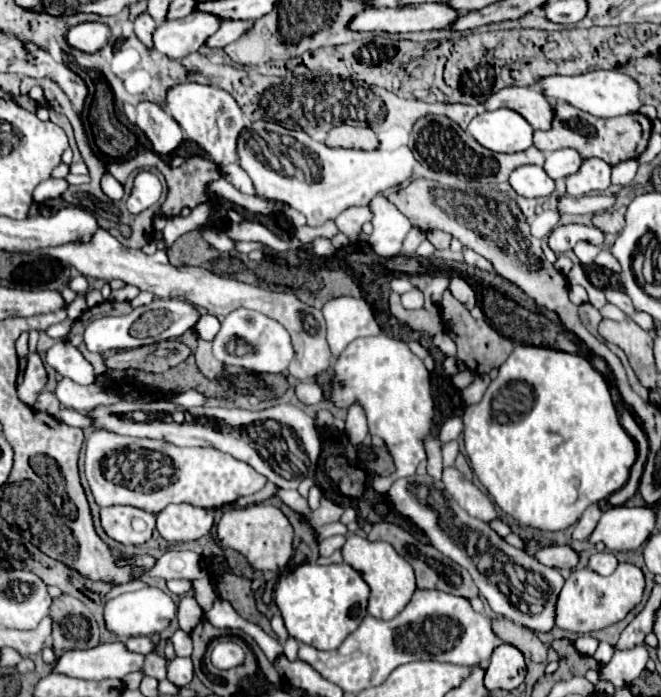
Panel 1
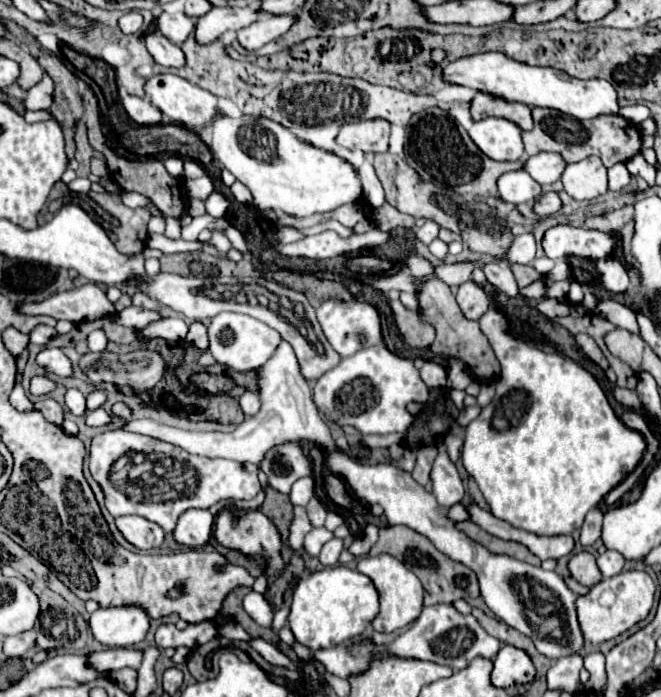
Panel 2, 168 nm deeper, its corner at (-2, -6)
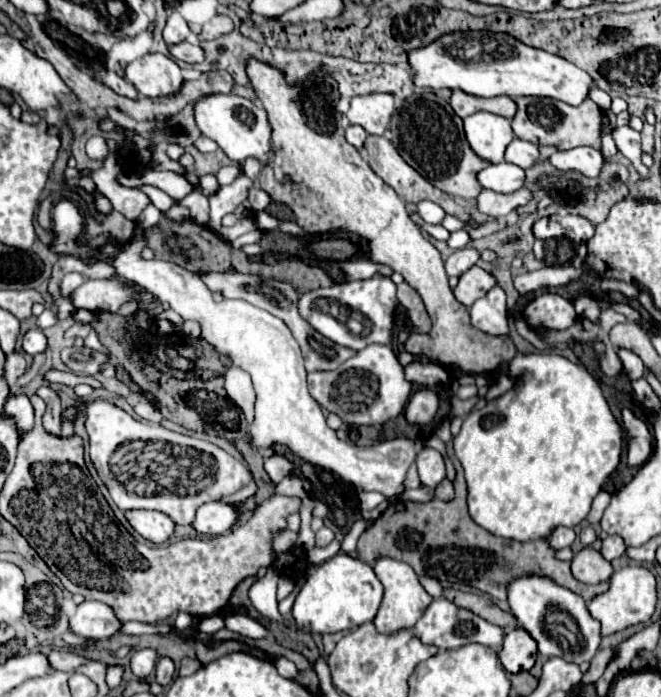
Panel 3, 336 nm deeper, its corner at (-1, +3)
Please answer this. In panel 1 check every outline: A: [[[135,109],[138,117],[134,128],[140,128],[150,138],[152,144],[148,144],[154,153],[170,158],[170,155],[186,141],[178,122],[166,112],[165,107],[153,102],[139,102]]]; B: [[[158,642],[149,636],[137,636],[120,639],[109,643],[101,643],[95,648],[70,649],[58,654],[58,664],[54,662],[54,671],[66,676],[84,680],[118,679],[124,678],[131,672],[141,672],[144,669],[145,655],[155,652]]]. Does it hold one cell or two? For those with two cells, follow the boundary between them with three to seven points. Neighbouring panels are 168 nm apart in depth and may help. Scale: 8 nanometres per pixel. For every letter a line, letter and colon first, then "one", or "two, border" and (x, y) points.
A: one
B: two, border (124, 639), (125, 645), (129, 649), (144, 655)

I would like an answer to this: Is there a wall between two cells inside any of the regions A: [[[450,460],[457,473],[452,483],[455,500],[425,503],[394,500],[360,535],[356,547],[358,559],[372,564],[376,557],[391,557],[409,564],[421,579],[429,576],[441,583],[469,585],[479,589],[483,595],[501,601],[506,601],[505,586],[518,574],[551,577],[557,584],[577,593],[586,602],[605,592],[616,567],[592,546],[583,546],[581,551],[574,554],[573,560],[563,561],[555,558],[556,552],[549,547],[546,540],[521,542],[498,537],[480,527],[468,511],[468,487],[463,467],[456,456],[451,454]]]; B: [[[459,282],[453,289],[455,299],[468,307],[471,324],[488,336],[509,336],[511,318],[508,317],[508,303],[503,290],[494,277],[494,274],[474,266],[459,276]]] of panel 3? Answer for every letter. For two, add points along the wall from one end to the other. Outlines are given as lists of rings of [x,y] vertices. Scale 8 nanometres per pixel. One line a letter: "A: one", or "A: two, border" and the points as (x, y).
A: two, border (570, 561), (570, 571), (578, 580), (590, 584), (602, 581), (607, 582)
B: two, border (496, 284), (482, 296), (468, 308)

